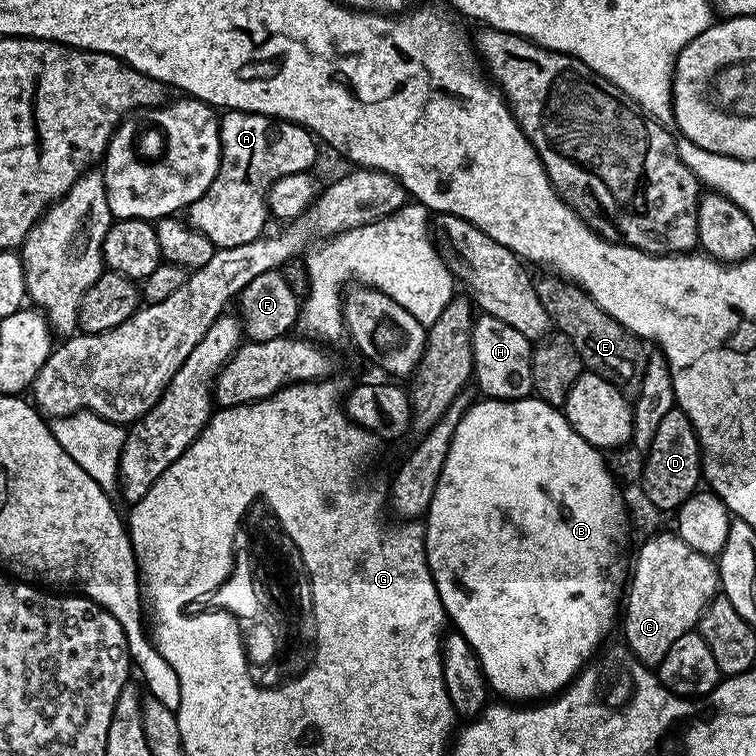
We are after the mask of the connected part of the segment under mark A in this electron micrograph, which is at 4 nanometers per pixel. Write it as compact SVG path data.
M225 111L220 116L220 169L214 182L210 182L206 194L202 194L202 198L198 198L187 208L187 223L194 230L206 234L206 238L210 238L216 249L246 246L246 242L254 242L263 237L266 232L264 227L270 224L268 187L283 176L309 171L316 160L316 144L318 145L317 137L301 124L275 120L272 116L253 112Z

